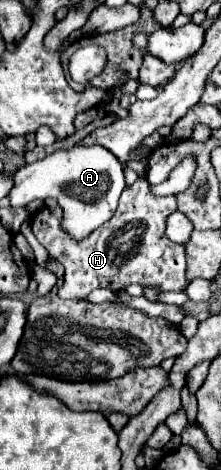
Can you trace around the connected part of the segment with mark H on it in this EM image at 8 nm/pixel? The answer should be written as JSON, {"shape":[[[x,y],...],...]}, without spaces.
{"shape":[[[139,178],[133,186],[123,190],[115,216],[81,242],[69,238],[69,234],[61,230],[63,210],[59,206],[43,206],[39,212],[35,212],[31,218],[31,228],[49,256],[65,266],[65,284],[59,288],[61,298],[87,300],[95,288],[113,286],[113,290],[121,292],[129,284],[157,286],[159,292],[185,292],[189,286],[189,278],[185,274],[185,248],[165,238],[165,222],[175,210],[177,202],[173,196],[151,196],[149,182]]]}

